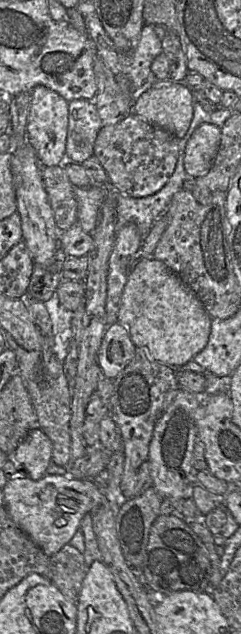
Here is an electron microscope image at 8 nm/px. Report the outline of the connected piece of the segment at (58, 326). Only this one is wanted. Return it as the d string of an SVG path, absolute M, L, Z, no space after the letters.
M52 298L45 302L52 323L52 334L49 339L49 347L56 358L63 362L67 356L72 338L71 319L73 312L66 310L58 301Z

